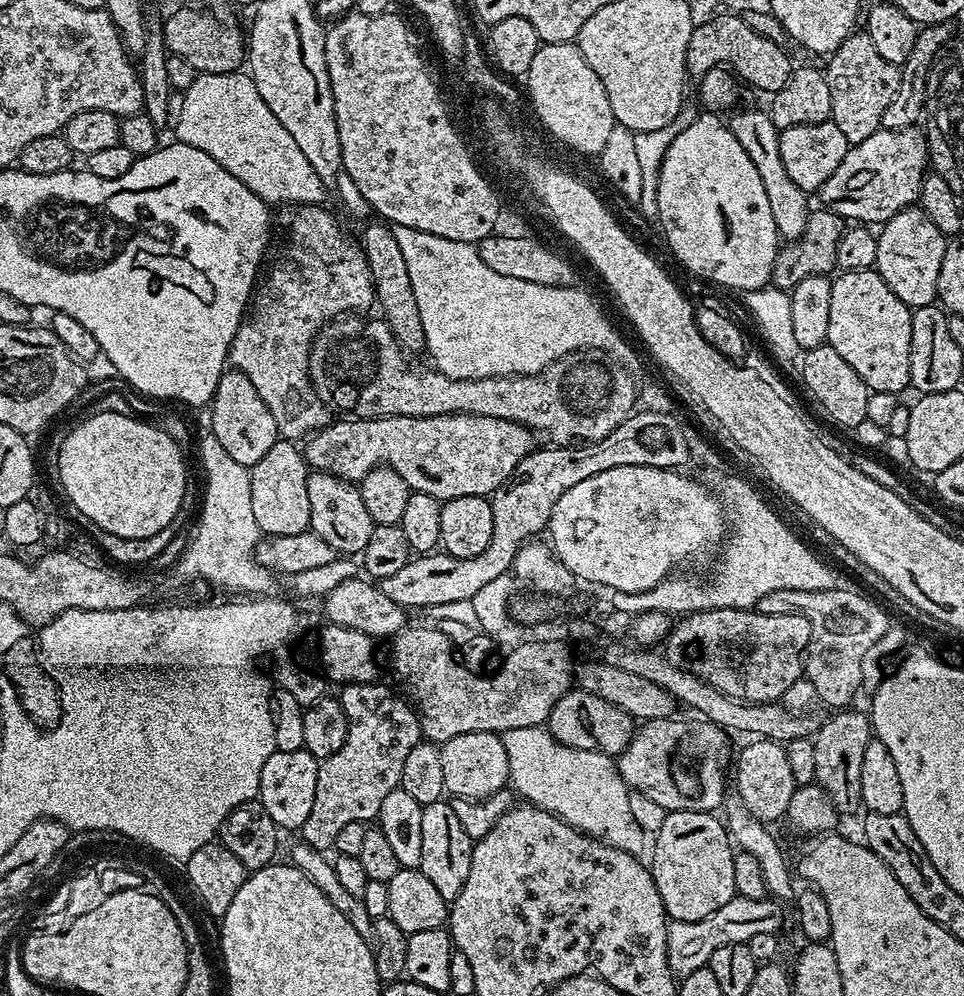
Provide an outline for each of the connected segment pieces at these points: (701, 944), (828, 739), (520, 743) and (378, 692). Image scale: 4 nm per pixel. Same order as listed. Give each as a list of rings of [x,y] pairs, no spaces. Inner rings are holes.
[[[737,895],[726,902],[726,906],[714,910],[710,918],[702,918],[698,922],[672,920],[666,934],[666,958],[672,975],[683,978],[694,974],[694,970],[707,968],[708,959],[714,954],[714,950],[722,950],[722,946],[747,944],[750,938],[754,938],[754,934],[779,933],[784,924],[784,912],[780,908],[783,908],[781,901],[775,898],[755,900]]]
[[[833,711],[832,717],[821,728],[819,725],[815,729],[813,739],[815,783],[828,791],[828,796],[834,802],[837,813],[841,817],[848,816],[851,812],[861,811],[862,754],[866,754],[866,746],[874,738],[869,713],[852,711]]]
[[[543,725],[508,730],[500,737],[506,748],[511,787],[518,794],[520,792],[525,801],[554,813],[585,835],[604,840],[632,855],[642,854],[648,836],[630,812],[630,788],[621,777],[619,765],[613,757],[600,751],[566,747]]]
[[[381,682],[345,684],[339,689],[340,705],[346,710],[348,733],[338,754],[320,761],[314,806],[306,822],[298,829],[303,843],[328,850],[338,833],[350,822],[372,822],[379,817],[386,794],[400,787],[402,768],[410,750],[422,740],[420,718],[403,695],[395,696]]]

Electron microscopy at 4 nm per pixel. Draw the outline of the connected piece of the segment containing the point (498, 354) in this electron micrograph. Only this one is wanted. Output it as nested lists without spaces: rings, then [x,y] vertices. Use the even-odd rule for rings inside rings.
[[[395,226],[392,233],[398,238],[398,246],[406,257],[410,286],[414,286],[414,302],[418,302],[418,314],[422,318],[424,346],[427,355],[432,355],[435,371],[455,380],[532,376],[549,368],[555,360],[561,360],[567,352],[598,348],[612,354],[619,350],[619,334],[612,329],[603,310],[580,286],[551,288],[538,286],[538,282],[522,282],[522,278],[510,278],[490,270],[490,266],[482,262],[477,245],[415,232],[406,226]]]

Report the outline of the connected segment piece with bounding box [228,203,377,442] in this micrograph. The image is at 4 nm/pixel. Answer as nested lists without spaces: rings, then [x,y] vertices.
[[[293,203],[278,216],[279,227],[281,224],[288,235],[284,256],[273,262],[268,273],[263,273],[250,304],[250,315],[236,331],[228,351],[228,364],[250,378],[254,390],[258,390],[258,398],[262,398],[262,402],[266,402],[266,410],[274,414],[277,433],[283,439],[293,442],[303,441],[312,433],[320,431],[330,420],[328,405],[317,398],[312,389],[312,379],[308,377],[308,356],[312,352],[312,341],[336,317],[367,313],[367,308],[377,303],[366,254],[353,237],[351,240],[344,233],[343,226],[326,209],[318,204]]]

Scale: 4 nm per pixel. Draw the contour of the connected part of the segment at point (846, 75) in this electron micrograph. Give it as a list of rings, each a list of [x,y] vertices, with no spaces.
[[[864,30],[853,31],[846,42],[831,53],[828,62],[826,75],[830,86],[831,120],[838,130],[842,130],[842,134],[846,134],[849,145],[866,142],[870,134],[880,131],[882,114],[886,114],[886,106],[890,106],[898,94],[901,69],[878,54],[874,42],[870,42]]]

